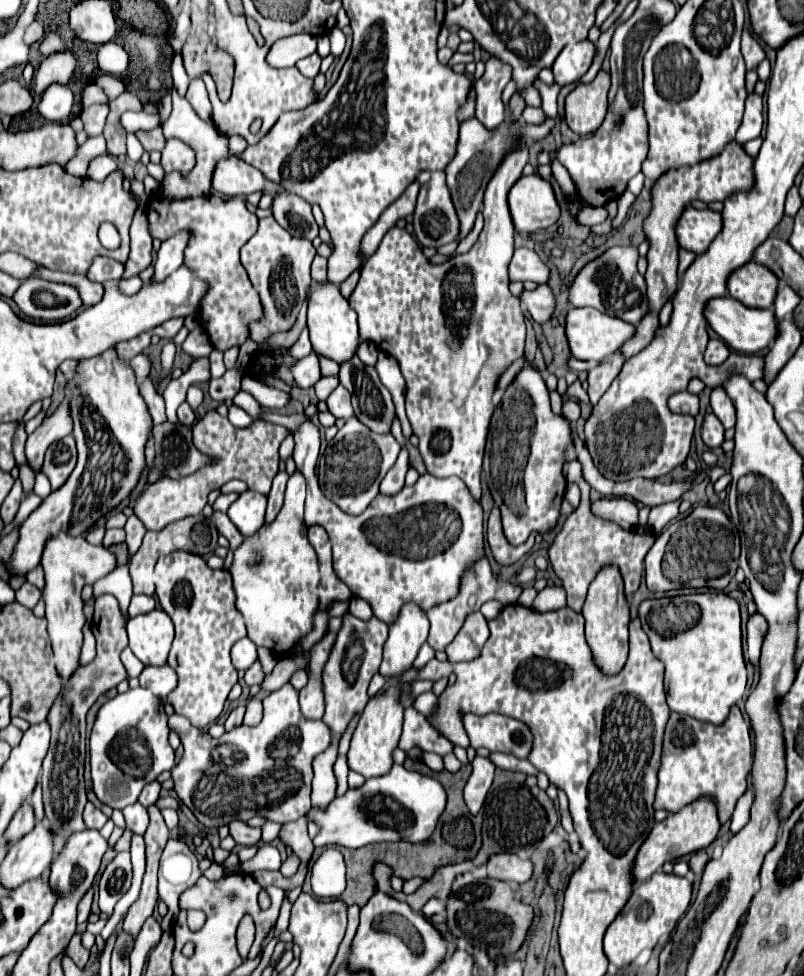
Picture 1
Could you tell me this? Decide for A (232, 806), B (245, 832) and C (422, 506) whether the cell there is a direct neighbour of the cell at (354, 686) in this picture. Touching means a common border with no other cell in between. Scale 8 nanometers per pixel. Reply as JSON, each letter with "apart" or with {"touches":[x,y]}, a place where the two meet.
{"A":{"touches":[329,728]},"B":"apart","C":{"touches":[381,620]}}

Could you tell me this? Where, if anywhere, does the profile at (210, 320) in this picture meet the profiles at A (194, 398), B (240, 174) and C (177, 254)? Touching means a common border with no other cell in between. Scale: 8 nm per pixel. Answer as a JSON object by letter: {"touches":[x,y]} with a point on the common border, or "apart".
{"A":"apart","B":{"touches":[237,194]},"C":{"touches":[187,243]}}

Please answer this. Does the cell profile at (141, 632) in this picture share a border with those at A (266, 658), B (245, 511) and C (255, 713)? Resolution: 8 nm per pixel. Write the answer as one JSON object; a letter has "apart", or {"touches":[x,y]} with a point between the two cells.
{"A":"apart","B":"apart","C":"apart"}

